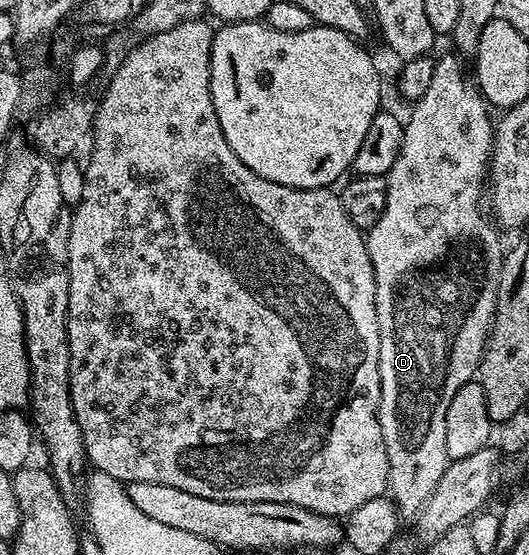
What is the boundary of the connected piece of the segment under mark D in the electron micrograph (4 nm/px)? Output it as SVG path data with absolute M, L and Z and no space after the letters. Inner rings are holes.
M458 53L438 55L433 68L433 80L429 84L425 96L410 107L411 119L406 119L403 128L403 143L399 149L397 160L388 174L387 199L385 212L377 220L377 224L366 231L367 251L375 273L375 307L377 308L377 324L381 336L381 352L379 353L379 379L381 380L381 400L379 401L379 423L385 440L385 452L389 460L389 476L387 485L390 497L404 519L414 519L423 509L425 500L437 488L437 480L445 472L448 464L445 448L445 412L449 412L449 400L457 396L457 388L476 377L479 362L483 359L483 350L487 347L487 333L491 331L491 321L495 315L497 304L497 288L505 257L505 245L499 239L500 231L490 217L483 215L485 210L485 183L489 178L491 165L491 143L495 140L493 118L487 115L488 107L483 101L479 87L470 77L463 75L464 59Z

